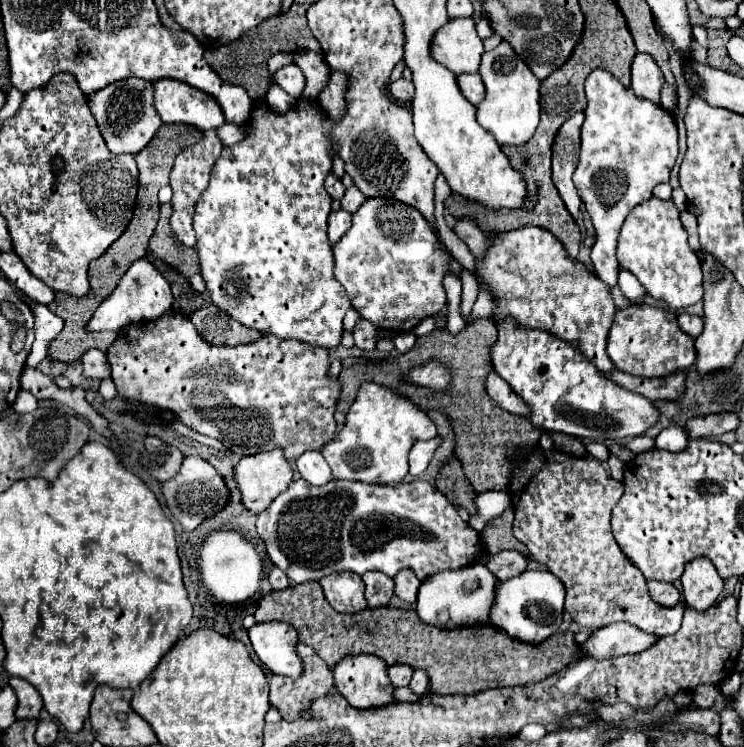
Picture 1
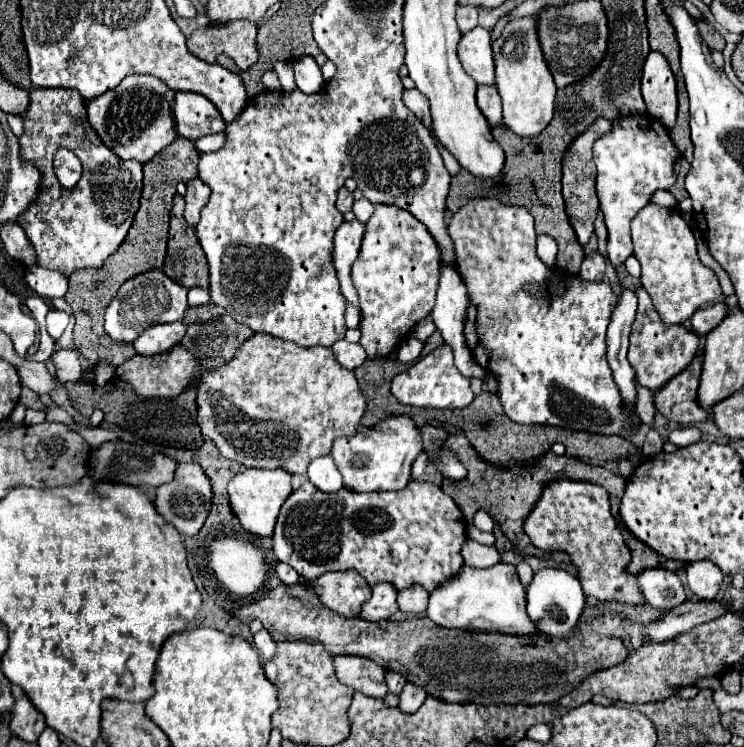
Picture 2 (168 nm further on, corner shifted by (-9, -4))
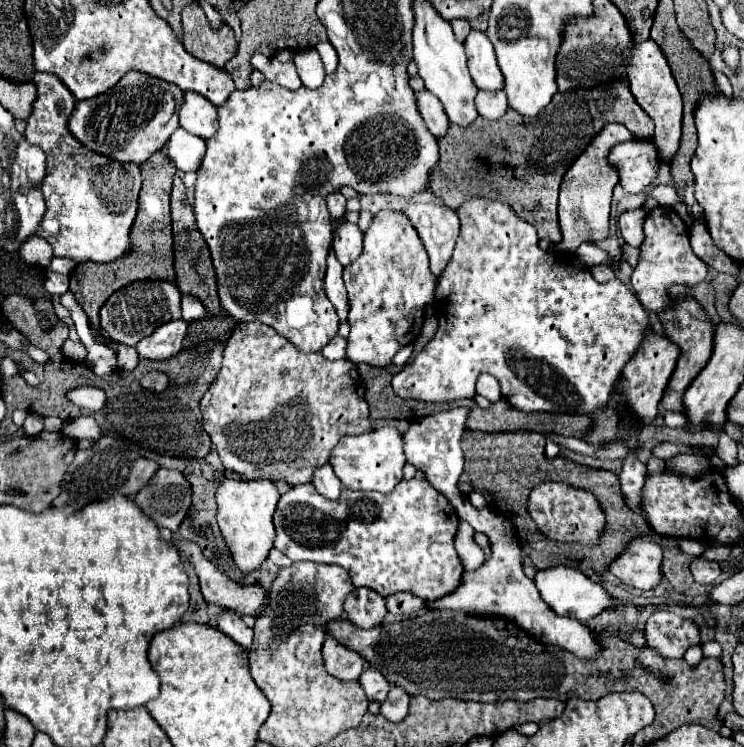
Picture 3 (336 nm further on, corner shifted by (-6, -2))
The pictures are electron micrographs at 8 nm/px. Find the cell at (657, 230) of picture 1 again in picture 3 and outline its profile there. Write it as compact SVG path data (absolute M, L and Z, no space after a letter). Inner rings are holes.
M656 206L648 212L644 222L646 240L640 248L640 262L632 272L632 288L636 290L636 298L650 312L662 312L670 302L670 290L674 284L684 288L694 288L698 282L706 280L706 264L692 252L686 224L682 218L666 206Z

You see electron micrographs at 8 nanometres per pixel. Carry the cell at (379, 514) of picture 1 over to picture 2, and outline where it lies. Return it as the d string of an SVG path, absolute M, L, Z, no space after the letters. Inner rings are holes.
M411 480L405 490L369 494L349 488L327 494L319 492L311 482L305 482L293 490L289 500L281 506L273 532L273 552L279 562L293 566L305 580L317 580L327 572L357 570L371 586L377 582L391 582L397 590L403 590L419 584L431 592L463 568L461 548L465 538L465 518L461 510L451 496L433 482Z

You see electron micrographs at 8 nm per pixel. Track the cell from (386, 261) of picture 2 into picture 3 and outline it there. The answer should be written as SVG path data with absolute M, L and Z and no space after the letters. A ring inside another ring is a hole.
M382 210L374 216L372 226L364 234L364 252L356 262L344 268L344 284L350 302L350 336L346 344L348 360L352 360L354 364L388 366L402 346L408 346L418 338L424 322L424 306L434 300L436 288L436 276L428 268L428 254L424 250L424 244L420 242L416 230L402 212Z

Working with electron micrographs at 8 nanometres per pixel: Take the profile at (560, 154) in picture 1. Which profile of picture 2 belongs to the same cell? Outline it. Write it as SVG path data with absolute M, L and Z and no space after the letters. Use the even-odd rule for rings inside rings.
M599 118L595 120L595 124L591 124L585 132L581 132L565 150L563 154L563 198L565 198L565 206L567 206L567 214L571 220L573 230L577 232L577 240L581 244L587 244L591 232L593 232L593 222L597 218L597 210L599 210L599 200L595 194L595 164L593 164L593 154L591 154L591 146L593 142L603 136L607 130L611 128L611 122L607 118Z

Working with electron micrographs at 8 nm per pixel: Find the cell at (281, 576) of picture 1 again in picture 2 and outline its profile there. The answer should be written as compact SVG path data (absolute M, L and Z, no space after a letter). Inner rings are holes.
M283 562L277 564L275 572L277 572L277 576L279 576L279 580L281 580L283 584L297 584L297 582L299 582L299 574L297 574L291 566L287 566L287 564L283 564Z

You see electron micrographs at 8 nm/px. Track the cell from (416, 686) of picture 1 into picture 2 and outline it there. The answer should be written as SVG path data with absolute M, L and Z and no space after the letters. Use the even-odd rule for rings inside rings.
M407 684L399 694L399 708L409 714L417 712L417 708L425 702L425 698L427 698L427 692L423 692L423 688L419 688L417 684Z

